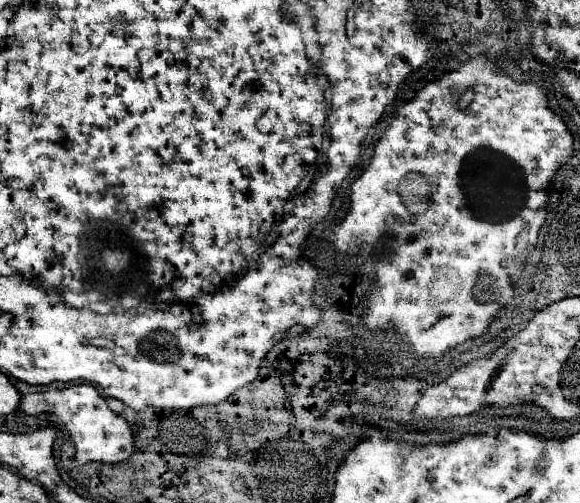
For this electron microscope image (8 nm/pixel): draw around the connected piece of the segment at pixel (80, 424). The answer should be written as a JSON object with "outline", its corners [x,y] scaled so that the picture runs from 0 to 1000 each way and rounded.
{"outline":[[[140,761],[140,765],[109,769],[109,773],[50,781],[43,789],[36,789],[33,813],[50,825],[67,825],[67,821],[98,825],[112,841],[112,849],[129,881],[129,897],[133,897],[129,913],[136,924],[147,924],[153,917],[205,920],[205,917],[216,917],[229,901],[226,849],[219,845],[216,833],[209,833],[184,809],[181,793],[167,781],[167,773],[160,765]]]}

